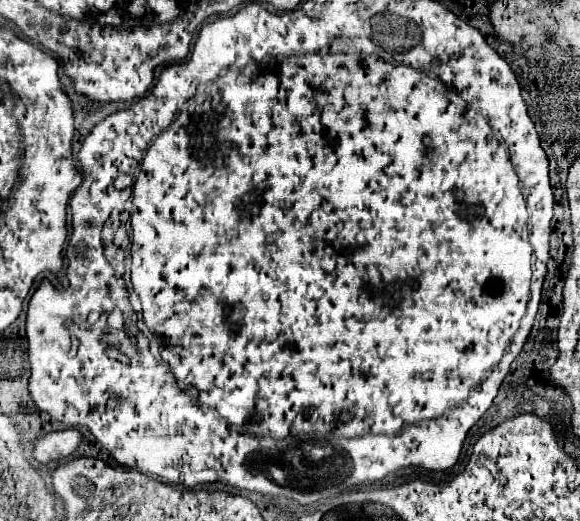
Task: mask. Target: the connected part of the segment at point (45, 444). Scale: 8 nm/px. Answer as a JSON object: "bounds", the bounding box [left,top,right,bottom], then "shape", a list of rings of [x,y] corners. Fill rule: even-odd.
{"bounds":[33,429,81,463],"shape":[[[75,429],[47,433],[35,441],[33,459],[37,459],[39,463],[49,463],[61,457],[69,457],[79,447],[79,443],[81,443],[81,435]]]}

